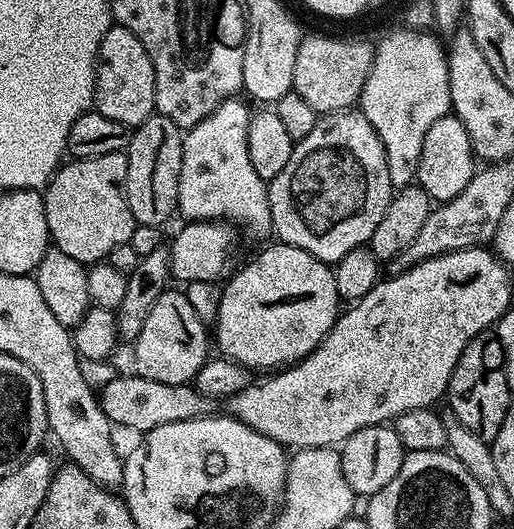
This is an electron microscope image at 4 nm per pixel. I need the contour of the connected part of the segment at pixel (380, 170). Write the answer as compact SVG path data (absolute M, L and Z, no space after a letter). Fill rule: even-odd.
M357 109L339 110L337 114L327 114L319 117L316 128L312 128L312 132L308 132L308 136L295 141L292 156L288 156L288 164L284 164L284 168L277 176L269 179L268 189L270 192L270 211L272 212L272 230L275 235L278 233L276 235L277 241L296 248L304 248L304 252L312 252L312 256L316 256L316 260L321 262L336 264L344 256L348 256L348 252L352 252L354 248L367 245L372 232L376 232L376 224L380 224L380 220L384 220L384 212L388 208L392 197L384 144L376 132L376 128L372 128L372 124L368 124L366 117Z

